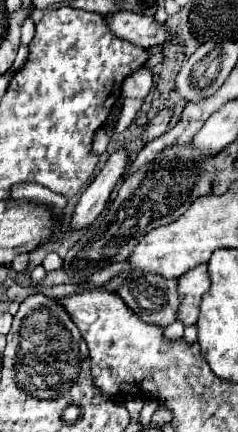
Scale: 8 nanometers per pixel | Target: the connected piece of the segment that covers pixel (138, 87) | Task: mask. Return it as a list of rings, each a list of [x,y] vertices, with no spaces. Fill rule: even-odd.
[[[141,68],[133,72],[125,82],[123,82],[123,98],[145,98],[149,90],[153,88],[153,74],[149,68]]]

